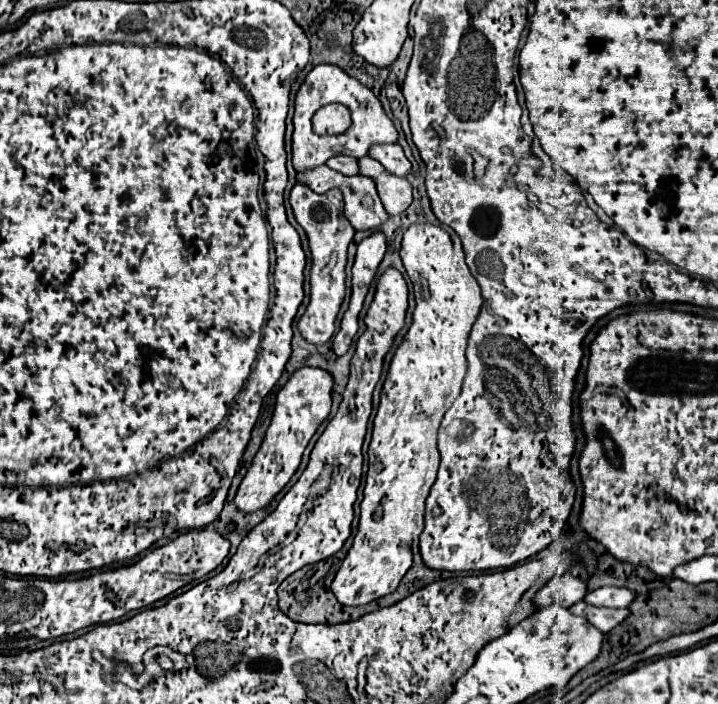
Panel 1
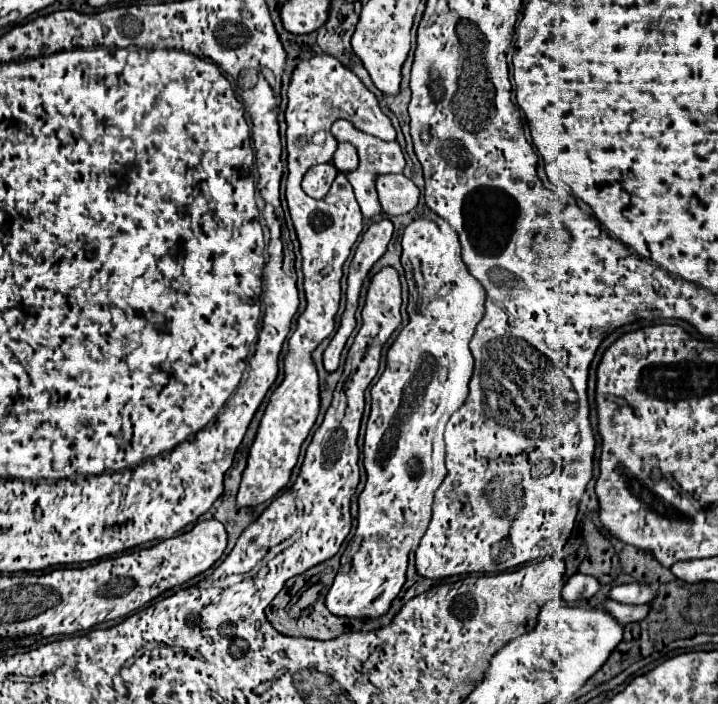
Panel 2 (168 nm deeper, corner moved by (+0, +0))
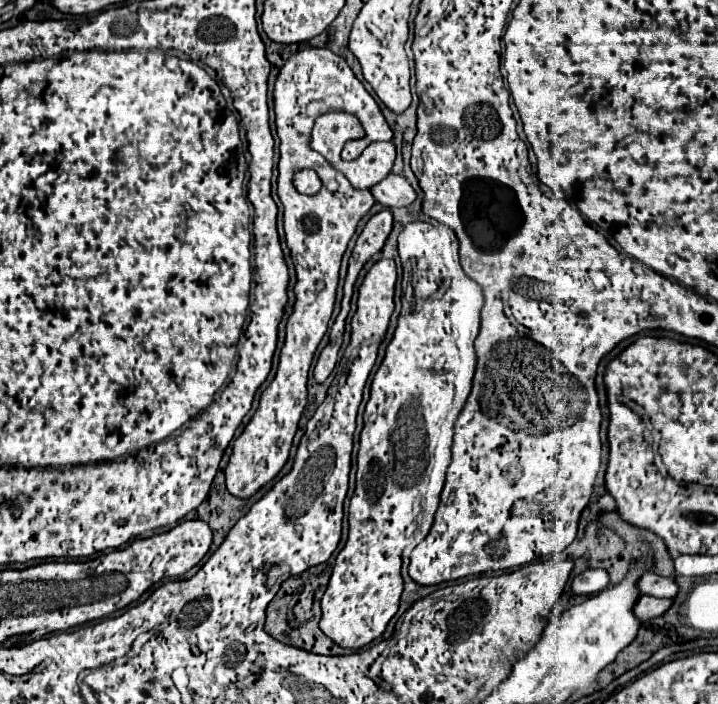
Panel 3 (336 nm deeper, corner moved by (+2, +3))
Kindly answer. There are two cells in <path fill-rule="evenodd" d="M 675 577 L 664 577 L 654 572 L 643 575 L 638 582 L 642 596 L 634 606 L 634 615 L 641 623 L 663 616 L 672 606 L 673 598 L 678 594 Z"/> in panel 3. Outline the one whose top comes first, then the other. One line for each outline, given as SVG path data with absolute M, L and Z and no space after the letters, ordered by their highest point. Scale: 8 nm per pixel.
M654 572L643 575L638 582L638 589L642 595L654 596L662 599L673 599L678 594L678 584L675 577L664 577Z
M642 595L634 606L634 615L639 618L641 623L653 620L653 618L663 616L673 605L672 602L672 599Z

